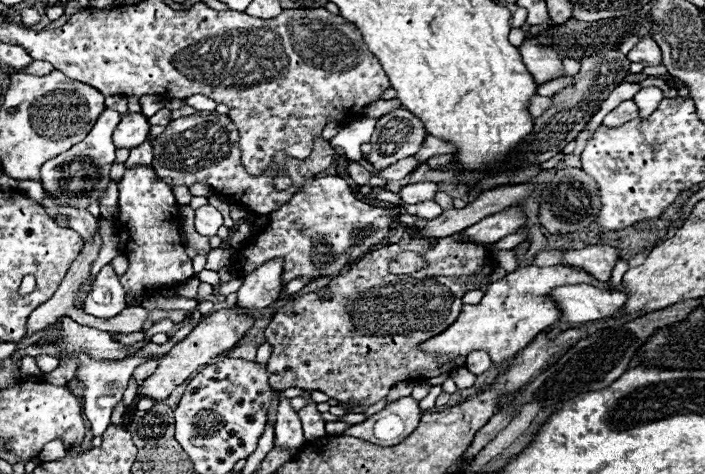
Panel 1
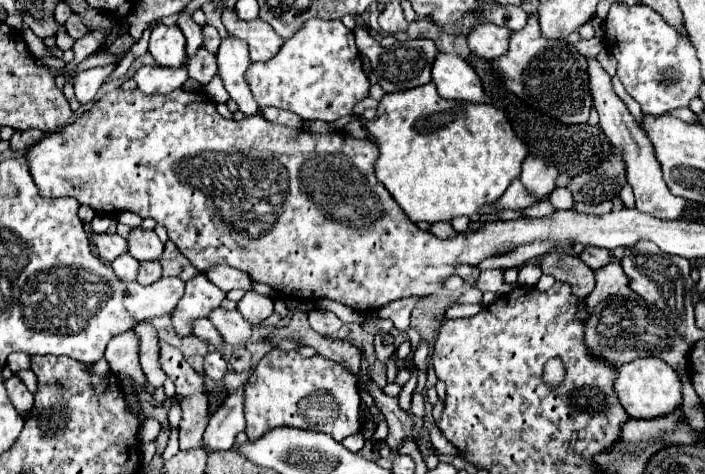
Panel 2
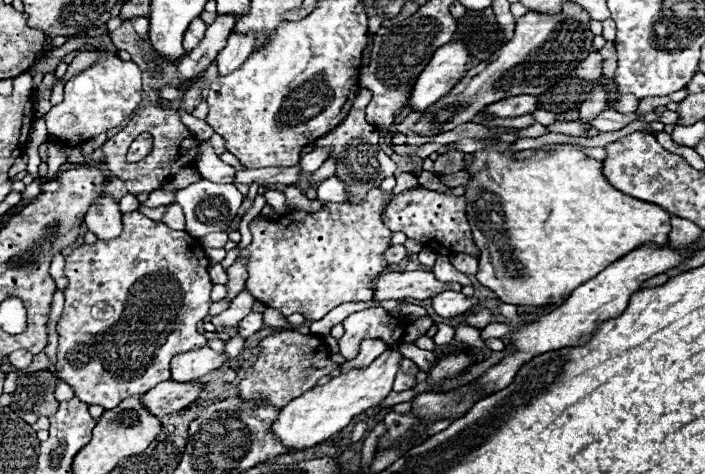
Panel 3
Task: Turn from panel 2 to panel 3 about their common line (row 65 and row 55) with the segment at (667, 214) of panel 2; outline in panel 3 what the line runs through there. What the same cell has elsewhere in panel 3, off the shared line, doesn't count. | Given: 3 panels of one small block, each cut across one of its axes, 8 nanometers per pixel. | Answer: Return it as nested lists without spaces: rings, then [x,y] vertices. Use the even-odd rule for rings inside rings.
[[[590,52],[588,58],[578,64],[576,76],[582,80],[598,80],[602,76],[602,56],[598,52]]]

